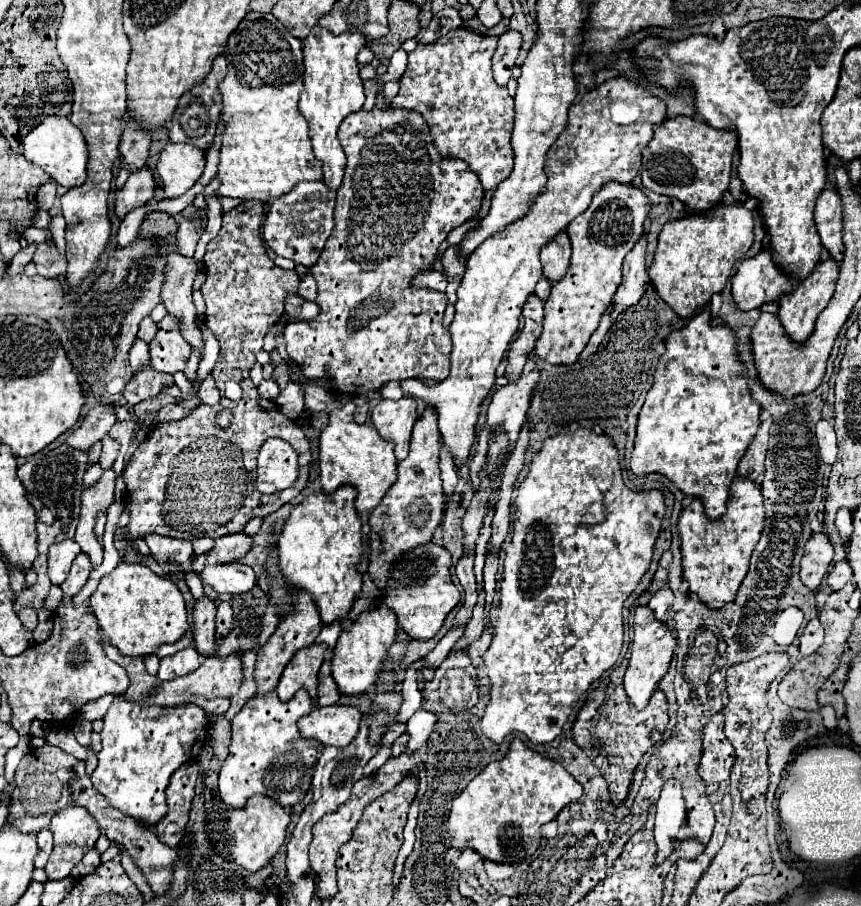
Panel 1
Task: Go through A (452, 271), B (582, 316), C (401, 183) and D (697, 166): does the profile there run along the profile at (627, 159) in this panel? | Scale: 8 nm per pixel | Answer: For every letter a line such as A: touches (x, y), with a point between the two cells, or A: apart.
A: touches (461, 281)
B: touches (591, 198)
C: touches (449, 356)
D: touches (647, 144)

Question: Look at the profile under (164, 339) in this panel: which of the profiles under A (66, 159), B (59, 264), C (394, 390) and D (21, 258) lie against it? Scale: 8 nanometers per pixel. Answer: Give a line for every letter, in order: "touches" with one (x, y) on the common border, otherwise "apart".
A: apart
B: apart
C: apart
D: apart

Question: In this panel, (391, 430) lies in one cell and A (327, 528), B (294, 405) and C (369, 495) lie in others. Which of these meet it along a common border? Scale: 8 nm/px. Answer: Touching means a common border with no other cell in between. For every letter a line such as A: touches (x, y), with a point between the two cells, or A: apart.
A: apart
B: apart
C: touches (385, 439)

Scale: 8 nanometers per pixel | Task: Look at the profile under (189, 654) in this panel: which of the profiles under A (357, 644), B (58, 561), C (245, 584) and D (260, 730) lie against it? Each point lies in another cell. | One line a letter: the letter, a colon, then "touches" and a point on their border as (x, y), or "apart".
A: apart
B: apart
C: apart
D: apart

